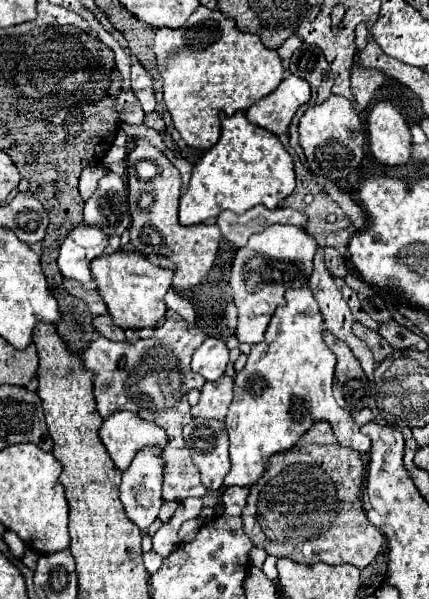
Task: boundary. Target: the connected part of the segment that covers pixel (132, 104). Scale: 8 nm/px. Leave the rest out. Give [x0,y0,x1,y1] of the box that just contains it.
[117,90,143,124]

